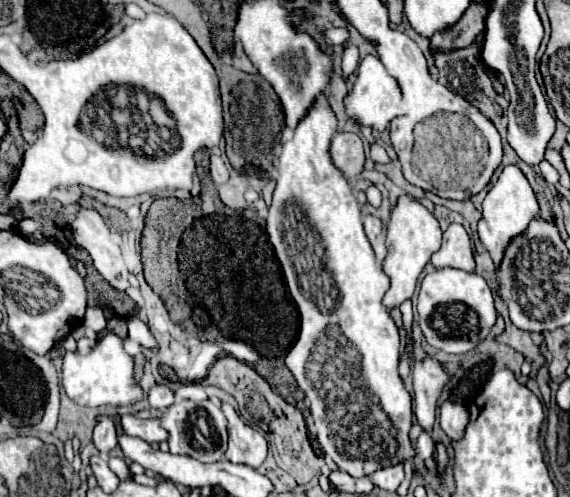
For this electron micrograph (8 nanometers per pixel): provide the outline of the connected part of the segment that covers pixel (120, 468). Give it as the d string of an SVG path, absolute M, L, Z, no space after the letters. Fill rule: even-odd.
M111 457L109 459L109 469L121 479L121 481L131 481L131 471L129 471L129 465L123 461L123 459L117 459L117 457Z

